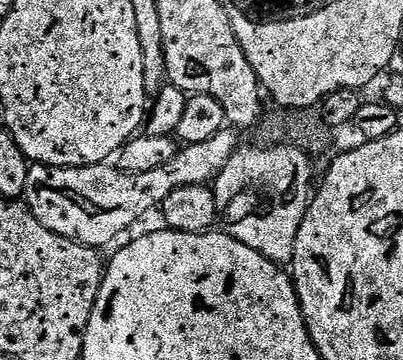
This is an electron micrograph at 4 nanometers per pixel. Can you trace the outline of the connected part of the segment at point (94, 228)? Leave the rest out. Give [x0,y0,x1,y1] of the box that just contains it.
[29,155,189,248]

